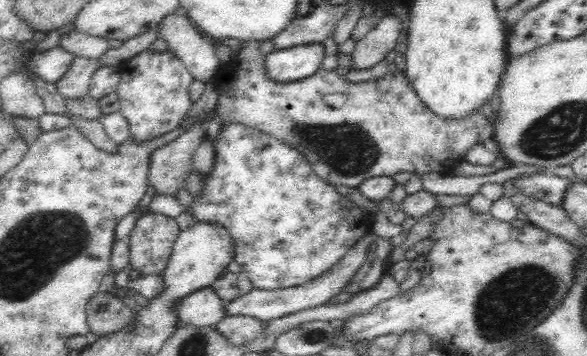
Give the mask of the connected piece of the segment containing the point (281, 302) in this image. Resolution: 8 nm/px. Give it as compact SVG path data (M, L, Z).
M370 231L364 234L354 246L352 246L336 265L332 266L332 269L328 269L326 273L322 273L320 277L316 277L315 280L309 281L308 284L292 287L289 289L278 290L262 290L253 288L252 291L242 295L232 301L227 302L224 305L224 316L247 316L252 317L260 322L270 322L277 318L282 318L306 309L311 309L324 305L329 300L342 292L342 289L346 286L346 283L350 278L358 271L360 265L365 260L366 249L372 241L378 239L378 235Z

